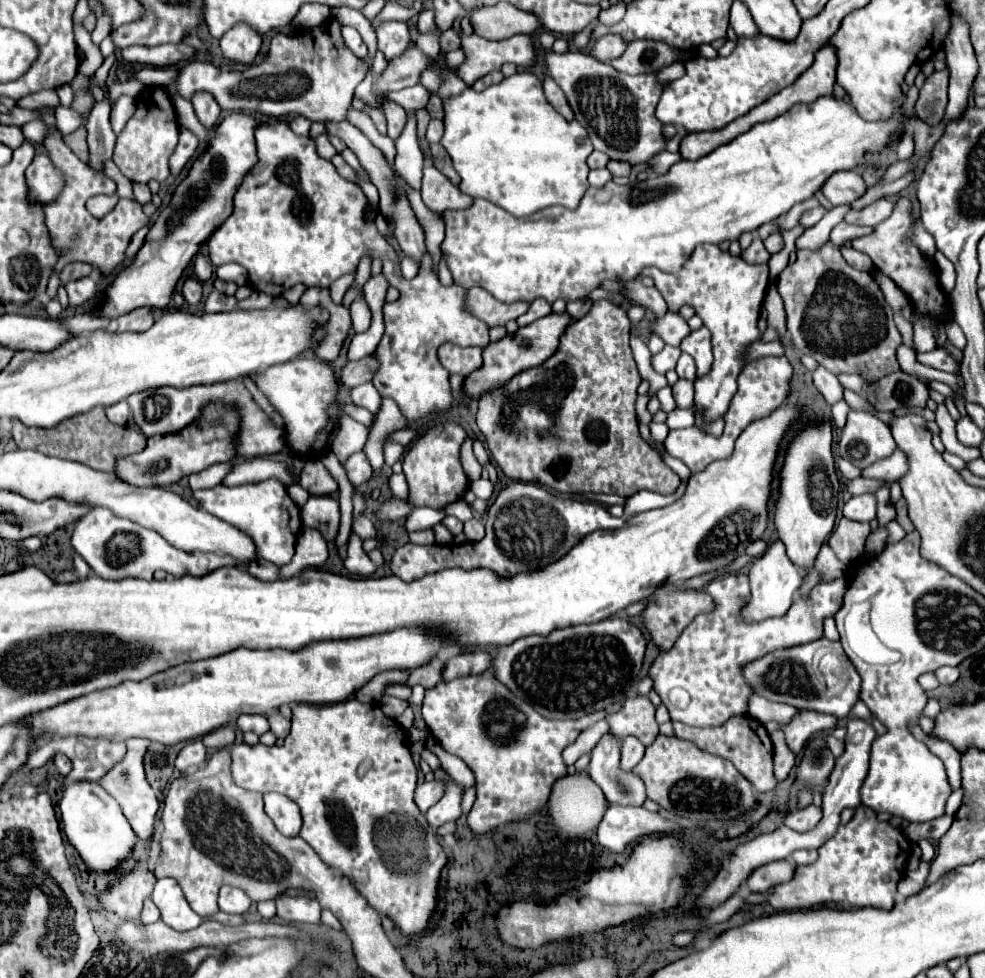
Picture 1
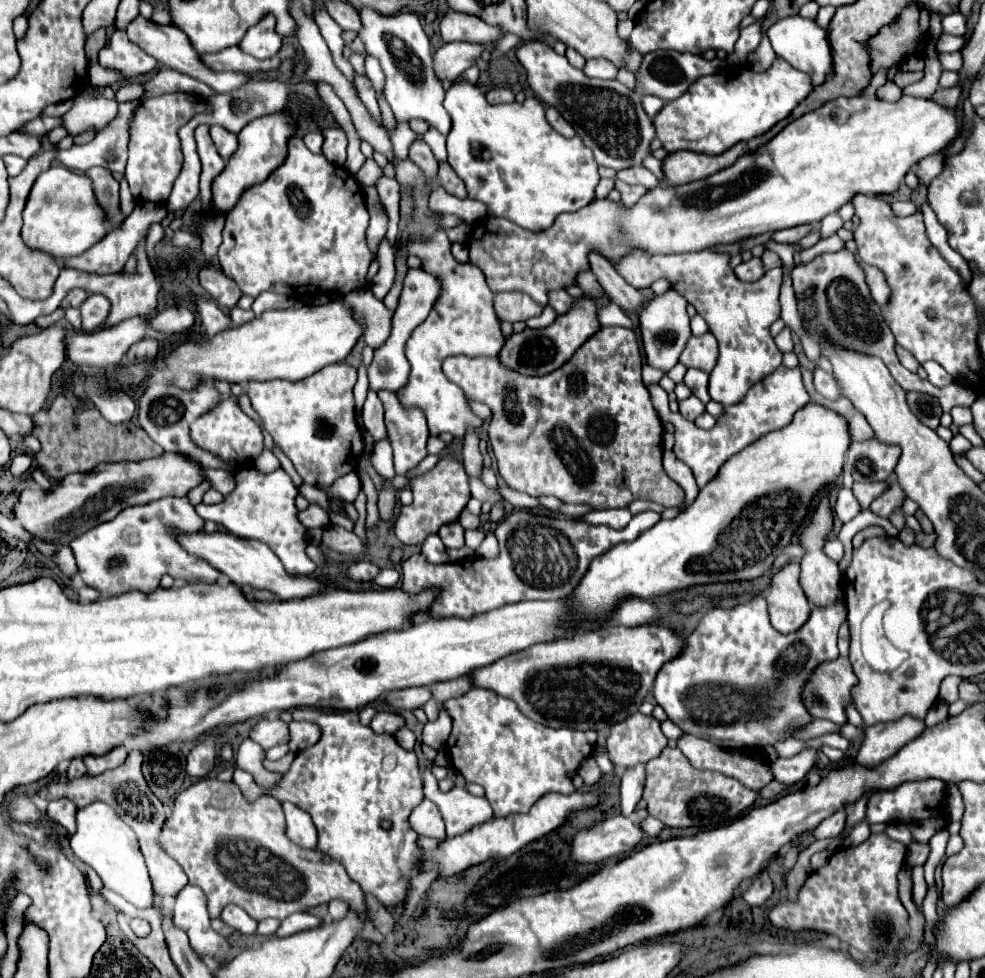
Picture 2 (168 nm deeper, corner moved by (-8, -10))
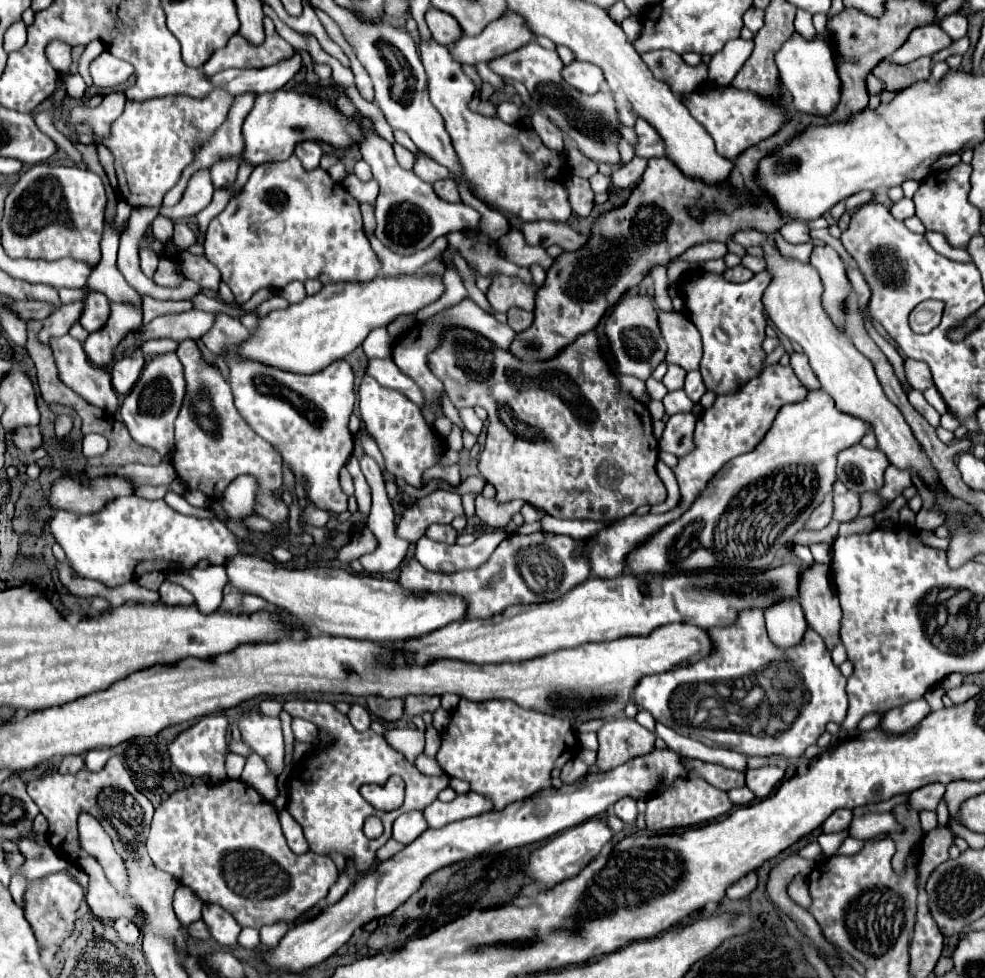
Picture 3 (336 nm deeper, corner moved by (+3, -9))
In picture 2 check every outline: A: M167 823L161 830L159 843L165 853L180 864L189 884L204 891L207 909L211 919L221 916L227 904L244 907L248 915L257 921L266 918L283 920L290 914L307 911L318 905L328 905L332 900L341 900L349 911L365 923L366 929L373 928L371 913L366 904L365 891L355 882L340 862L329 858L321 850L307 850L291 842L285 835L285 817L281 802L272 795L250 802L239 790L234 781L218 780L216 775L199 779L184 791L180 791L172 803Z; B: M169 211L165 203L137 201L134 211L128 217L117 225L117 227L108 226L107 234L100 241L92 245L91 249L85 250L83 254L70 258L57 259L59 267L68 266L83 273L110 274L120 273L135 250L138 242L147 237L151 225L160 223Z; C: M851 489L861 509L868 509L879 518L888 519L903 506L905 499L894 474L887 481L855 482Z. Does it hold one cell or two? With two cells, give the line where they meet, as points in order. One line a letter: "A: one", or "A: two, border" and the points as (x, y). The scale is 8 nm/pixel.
A: one
B: one
C: two, border (888, 480), (887, 488), (867, 508)

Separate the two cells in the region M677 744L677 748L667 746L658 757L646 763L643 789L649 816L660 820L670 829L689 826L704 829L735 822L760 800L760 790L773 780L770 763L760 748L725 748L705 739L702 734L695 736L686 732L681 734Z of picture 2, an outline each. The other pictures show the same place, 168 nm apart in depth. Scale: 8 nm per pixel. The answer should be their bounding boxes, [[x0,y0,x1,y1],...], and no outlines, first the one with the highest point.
[[677,732,773,793],[643,746,760,829]]

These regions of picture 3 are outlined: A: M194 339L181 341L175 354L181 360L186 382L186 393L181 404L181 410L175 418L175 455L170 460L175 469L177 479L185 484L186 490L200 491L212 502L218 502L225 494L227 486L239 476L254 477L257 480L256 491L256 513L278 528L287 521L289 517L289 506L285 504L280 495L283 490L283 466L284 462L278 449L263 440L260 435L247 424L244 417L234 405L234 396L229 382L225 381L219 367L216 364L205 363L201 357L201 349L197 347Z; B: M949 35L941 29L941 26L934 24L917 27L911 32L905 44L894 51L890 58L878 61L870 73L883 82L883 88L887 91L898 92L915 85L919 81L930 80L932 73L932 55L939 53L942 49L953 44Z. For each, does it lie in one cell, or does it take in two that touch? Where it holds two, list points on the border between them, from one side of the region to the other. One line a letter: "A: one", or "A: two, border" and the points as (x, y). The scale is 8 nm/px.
A: one
B: two, border (930, 57), (924, 55), (903, 64), (895, 63), (889, 59)

